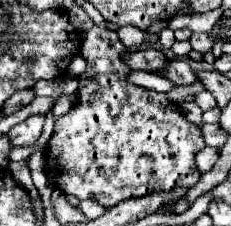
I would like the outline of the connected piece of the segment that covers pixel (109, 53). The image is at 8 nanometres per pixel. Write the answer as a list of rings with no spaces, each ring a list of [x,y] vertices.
[[[93,25],[83,35],[81,55],[87,61],[87,69],[79,75],[77,101],[55,121],[55,131],[45,149],[47,169],[57,173],[57,187],[65,195],[75,195],[77,199],[95,199],[105,207],[115,207],[117,203],[143,197],[153,191],[169,191],[173,187],[193,187],[201,173],[195,165],[195,155],[205,147],[201,127],[187,121],[179,105],[169,101],[165,93],[137,87],[127,81],[131,69],[123,63],[121,55],[125,45],[113,31]]]

